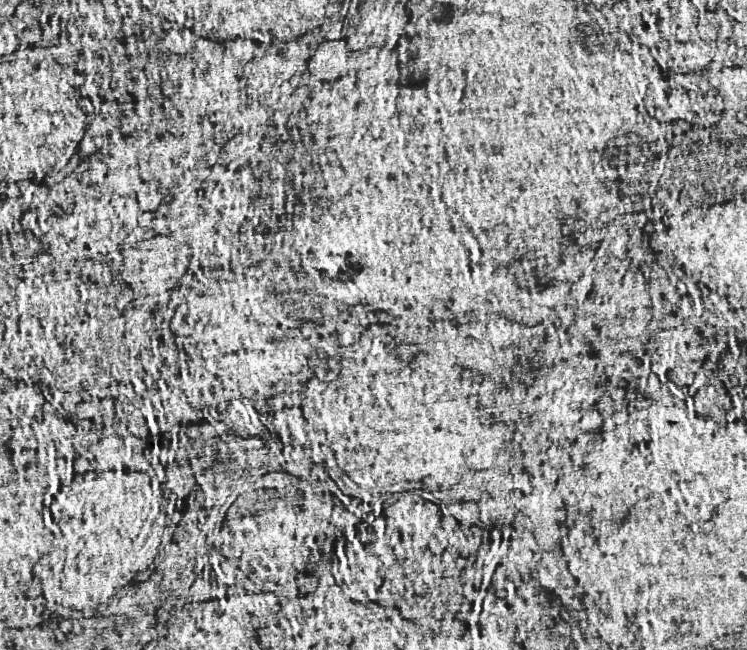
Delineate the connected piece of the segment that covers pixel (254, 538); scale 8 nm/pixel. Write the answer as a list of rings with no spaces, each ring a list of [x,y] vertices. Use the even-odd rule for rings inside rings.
[[[266,474],[228,506],[216,536],[216,550],[240,568],[250,590],[266,592],[274,598],[296,598],[316,590],[322,570],[334,552],[334,528],[330,520],[326,522],[322,502],[310,484],[290,474]]]

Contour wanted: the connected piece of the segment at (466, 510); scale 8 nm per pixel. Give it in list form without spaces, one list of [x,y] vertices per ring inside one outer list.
[[[454,502],[454,506],[448,506],[448,510],[462,522],[470,524],[478,516],[478,506],[476,502]]]

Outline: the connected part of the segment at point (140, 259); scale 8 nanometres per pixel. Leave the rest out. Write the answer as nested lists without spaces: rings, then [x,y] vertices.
[[[152,236],[152,238],[140,240],[126,252],[122,276],[136,294],[156,296],[172,290],[179,284],[189,267],[190,259],[190,250],[184,244],[178,244],[168,236]]]

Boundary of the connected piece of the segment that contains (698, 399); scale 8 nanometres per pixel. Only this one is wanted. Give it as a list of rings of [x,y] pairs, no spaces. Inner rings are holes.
[[[700,368],[694,374],[694,380],[688,386],[688,392],[692,398],[694,412],[700,416],[712,416],[712,414],[726,410],[724,408],[728,404],[726,388],[722,386],[722,382],[716,376],[706,372],[704,368]]]

